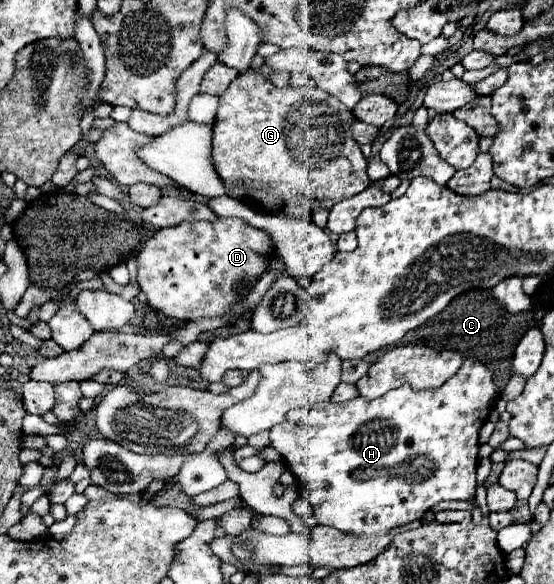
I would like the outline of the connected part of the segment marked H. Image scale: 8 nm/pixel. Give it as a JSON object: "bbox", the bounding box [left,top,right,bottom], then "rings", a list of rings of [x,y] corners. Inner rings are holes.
{"bbox":[270,360,498,540],"rings":[[[466,360],[454,376],[450,376],[440,388],[434,388],[434,390],[414,392],[408,384],[402,384],[400,388],[390,390],[382,398],[376,398],[376,400],[356,398],[356,400],[338,402],[338,404],[332,404],[332,402],[314,404],[314,408],[310,408],[310,410],[290,410],[286,414],[286,420],[276,424],[270,430],[270,444],[272,444],[272,448],[276,448],[282,454],[282,458],[286,462],[286,468],[292,474],[296,474],[296,478],[300,480],[300,484],[302,484],[300,494],[310,502],[310,506],[314,510],[314,516],[316,516],[320,526],[336,528],[336,530],[340,530],[348,536],[354,536],[358,540],[364,540],[364,538],[372,540],[372,538],[378,538],[378,536],[388,536],[394,528],[402,528],[402,526],[408,526],[408,524],[420,520],[424,516],[424,512],[428,512],[440,500],[468,500],[468,502],[474,500],[476,464],[478,464],[478,448],[480,448],[478,430],[488,420],[488,414],[490,414],[490,410],[492,410],[492,406],[498,398],[496,394],[498,394],[498,390],[494,386],[490,370],[478,360]]]}

